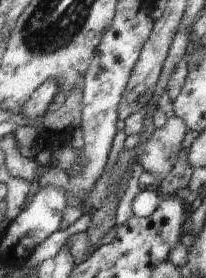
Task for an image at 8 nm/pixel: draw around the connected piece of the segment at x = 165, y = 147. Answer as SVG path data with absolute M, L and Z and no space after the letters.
M169 118L165 126L155 129L141 146L137 162L160 181L173 169L187 132L188 128L181 118Z

